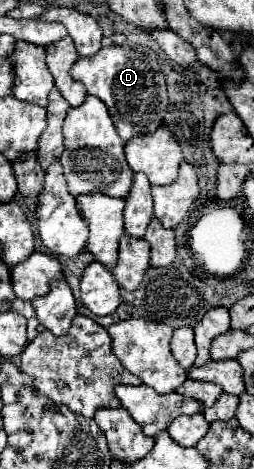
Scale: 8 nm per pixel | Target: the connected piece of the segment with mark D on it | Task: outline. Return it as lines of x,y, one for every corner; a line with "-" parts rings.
156,41
150,47
102,47
94,57
80,57
70,73
90,95
106,103
118,135
124,141
136,133
152,133
156,123
164,125
178,139
184,159
192,165
204,163
204,143
210,139
210,129
218,115
228,113
228,99
220,89
218,75
198,61
194,67
182,67
164,59

